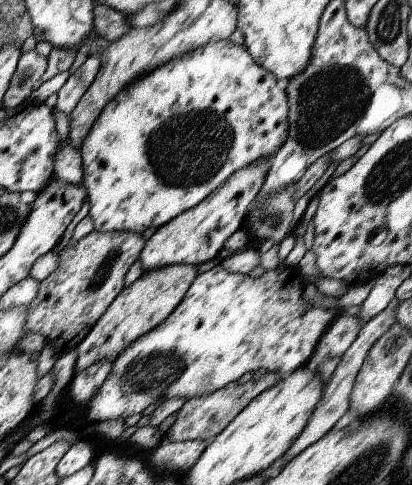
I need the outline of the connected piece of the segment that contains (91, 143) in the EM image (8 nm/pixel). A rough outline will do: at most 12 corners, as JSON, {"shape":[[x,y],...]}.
{"shape":[[208,43],[83,138],[97,231],[190,210],[287,131],[284,85]]}

